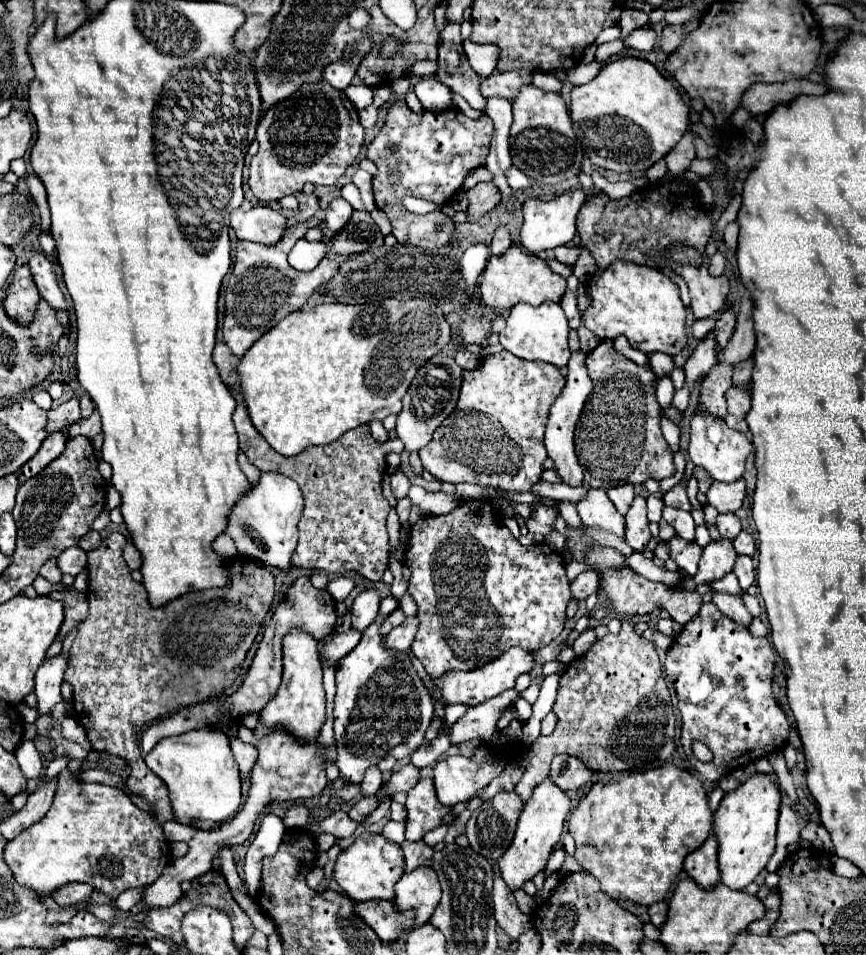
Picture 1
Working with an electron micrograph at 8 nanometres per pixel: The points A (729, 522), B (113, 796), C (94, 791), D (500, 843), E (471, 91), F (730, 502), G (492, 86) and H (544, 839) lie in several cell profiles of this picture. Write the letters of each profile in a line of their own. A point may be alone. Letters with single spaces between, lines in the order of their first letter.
A
B C
D
E
F
G
H

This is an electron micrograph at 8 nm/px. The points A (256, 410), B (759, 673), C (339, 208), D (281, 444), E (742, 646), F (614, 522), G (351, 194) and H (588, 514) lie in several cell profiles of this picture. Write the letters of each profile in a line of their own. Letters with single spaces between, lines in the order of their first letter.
A D
B E
C
F H
G

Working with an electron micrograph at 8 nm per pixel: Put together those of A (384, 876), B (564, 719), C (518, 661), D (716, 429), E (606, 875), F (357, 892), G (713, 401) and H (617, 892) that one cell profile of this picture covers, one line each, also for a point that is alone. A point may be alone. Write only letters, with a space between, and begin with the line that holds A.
A F
B
C
D
E H
G

